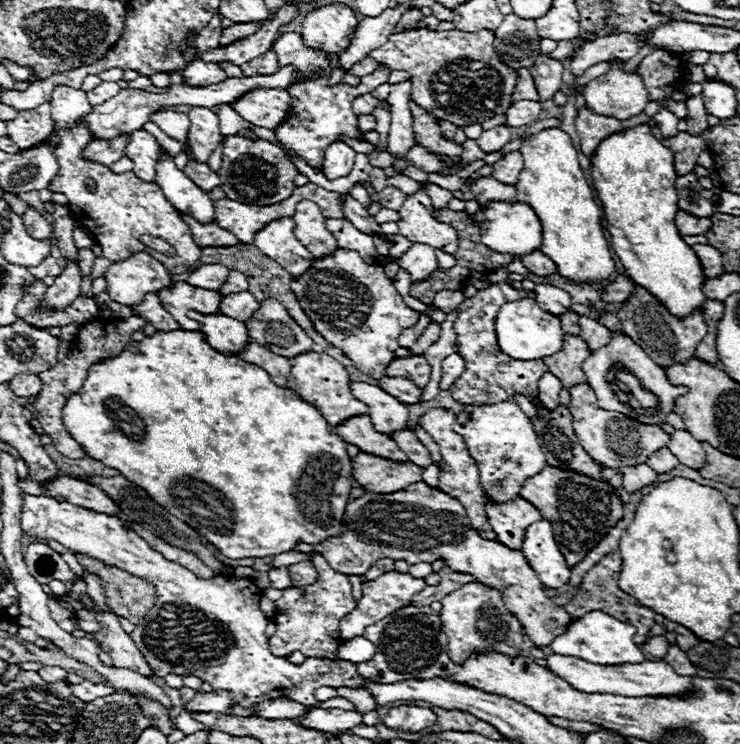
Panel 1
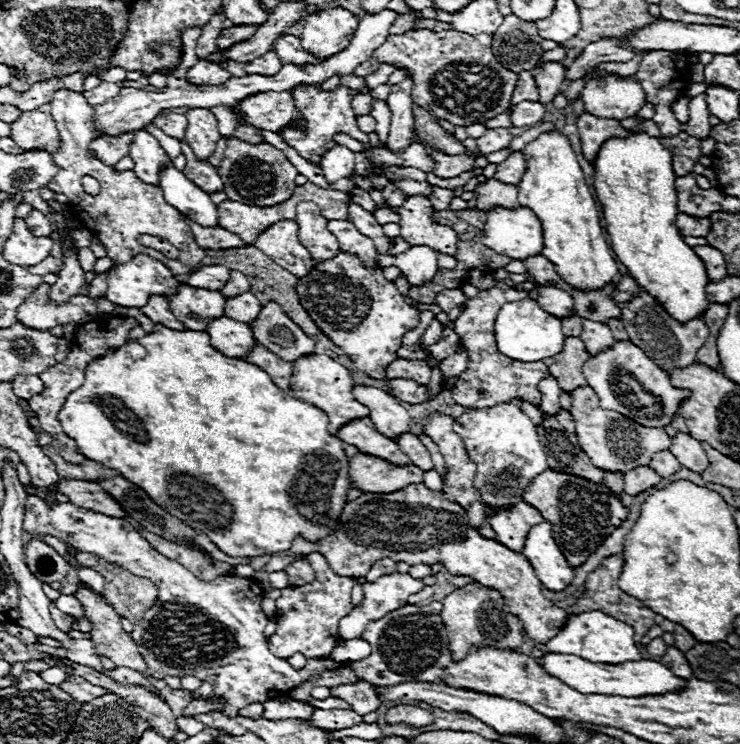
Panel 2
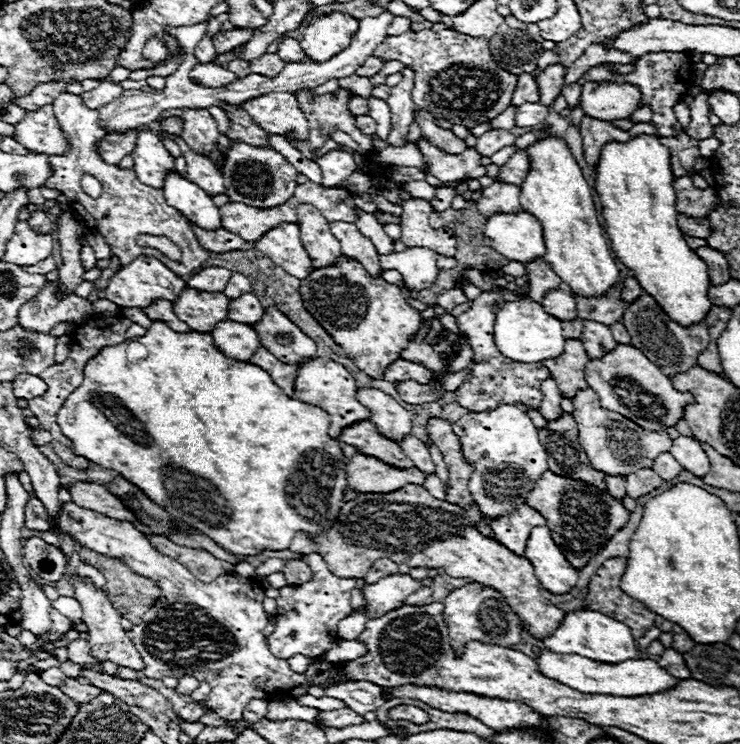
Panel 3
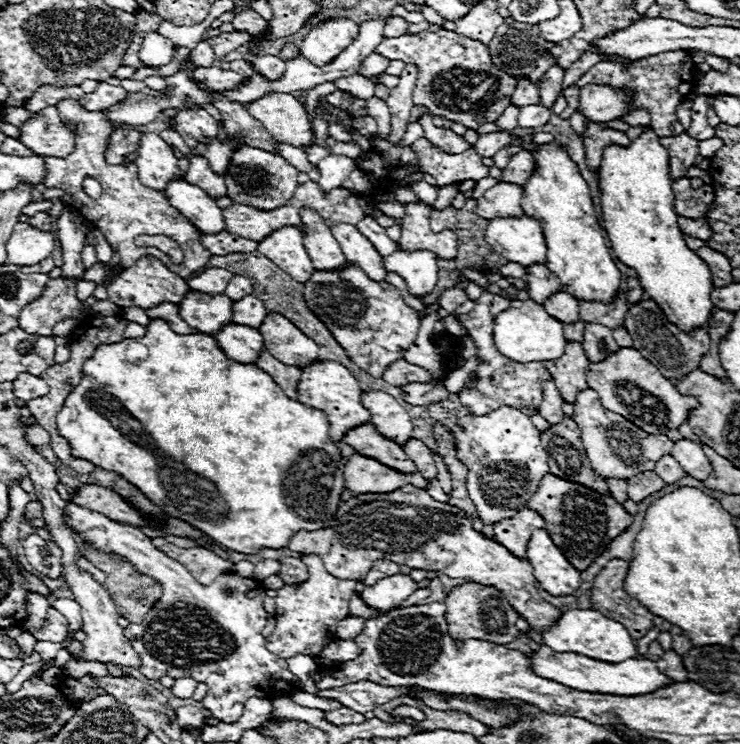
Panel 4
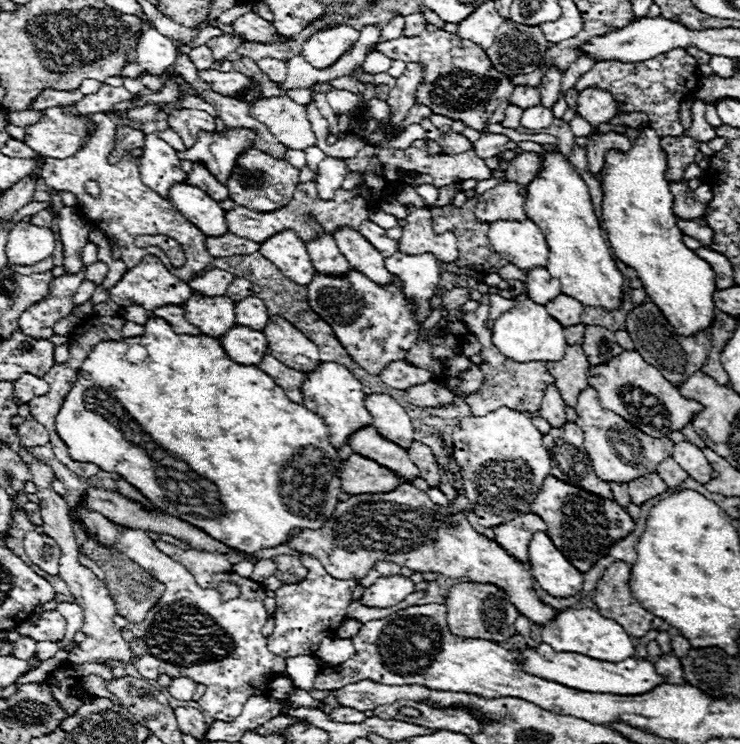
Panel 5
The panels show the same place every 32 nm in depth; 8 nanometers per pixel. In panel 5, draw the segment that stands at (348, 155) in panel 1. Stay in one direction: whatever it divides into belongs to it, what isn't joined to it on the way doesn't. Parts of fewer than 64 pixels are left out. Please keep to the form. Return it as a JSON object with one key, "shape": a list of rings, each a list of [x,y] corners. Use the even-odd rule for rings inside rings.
{"shape":[[[326,156],[318,164],[318,176],[316,176],[318,194],[322,194],[322,198],[332,198],[334,190],[342,188],[342,182],[348,174],[350,174],[350,170],[348,170],[348,164],[344,158]]]}

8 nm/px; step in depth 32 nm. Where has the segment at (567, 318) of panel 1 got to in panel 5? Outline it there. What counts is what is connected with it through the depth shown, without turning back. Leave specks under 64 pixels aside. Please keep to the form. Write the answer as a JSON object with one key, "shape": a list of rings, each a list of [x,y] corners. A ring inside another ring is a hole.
{"shape":[[[584,324],[578,326],[566,326],[564,328],[564,336],[568,344],[582,344],[582,336],[584,336]]]}

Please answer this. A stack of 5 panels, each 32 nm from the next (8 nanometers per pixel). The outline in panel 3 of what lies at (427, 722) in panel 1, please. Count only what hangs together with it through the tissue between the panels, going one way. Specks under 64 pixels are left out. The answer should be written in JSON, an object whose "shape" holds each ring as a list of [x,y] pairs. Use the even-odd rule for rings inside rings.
{"shape":[[[404,704],[392,708],[392,710],[388,712],[388,718],[390,718],[390,720],[408,720],[408,722],[418,724],[418,726],[430,722],[430,716],[428,716],[426,710],[416,708],[416,706],[404,706]]]}

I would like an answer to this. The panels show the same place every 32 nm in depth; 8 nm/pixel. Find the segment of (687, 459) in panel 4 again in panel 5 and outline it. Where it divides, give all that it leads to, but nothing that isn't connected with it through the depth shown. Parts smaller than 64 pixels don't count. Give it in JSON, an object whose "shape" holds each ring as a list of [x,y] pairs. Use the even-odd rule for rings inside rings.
{"shape":[[[688,440],[678,442],[674,446],[672,458],[682,466],[682,470],[686,470],[686,474],[690,478],[694,478],[694,480],[698,480],[702,484],[706,484],[714,474],[714,470],[710,466],[710,462],[706,460],[704,452],[698,446],[694,446],[692,442],[688,442]]]}

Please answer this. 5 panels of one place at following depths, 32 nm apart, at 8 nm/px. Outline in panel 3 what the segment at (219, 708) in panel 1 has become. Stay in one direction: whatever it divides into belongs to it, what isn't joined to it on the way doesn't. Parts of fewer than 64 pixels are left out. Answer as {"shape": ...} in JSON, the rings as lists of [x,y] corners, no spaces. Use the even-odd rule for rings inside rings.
{"shape":[[[192,702],[192,704],[188,704],[182,712],[180,712],[180,718],[184,718],[184,720],[190,720],[190,722],[196,722],[202,714],[206,714],[208,712],[208,708],[202,704],[202,702]]]}

